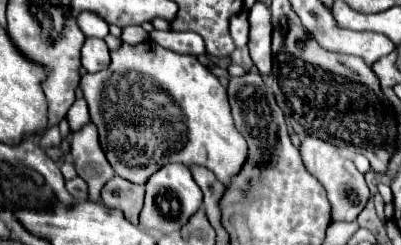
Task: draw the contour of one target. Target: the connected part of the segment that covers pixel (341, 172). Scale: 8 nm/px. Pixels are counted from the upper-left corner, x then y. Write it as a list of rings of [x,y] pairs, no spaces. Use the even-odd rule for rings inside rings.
[[[304,137],[302,143],[300,143],[300,155],[302,155],[302,161],[308,169],[310,175],[314,175],[322,187],[326,189],[326,195],[328,195],[328,201],[332,205],[332,223],[336,221],[354,221],[360,211],[364,209],[368,197],[370,197],[370,191],[368,191],[368,185],[364,181],[364,175],[354,167],[354,163],[350,159],[344,159],[338,149],[322,139],[314,139],[314,137]]]

